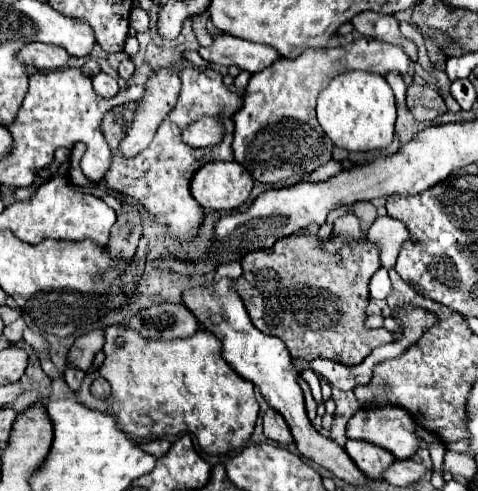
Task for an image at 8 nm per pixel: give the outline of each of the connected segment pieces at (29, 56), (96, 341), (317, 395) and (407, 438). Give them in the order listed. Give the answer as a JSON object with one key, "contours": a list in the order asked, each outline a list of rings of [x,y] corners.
{"contours":[[[[27,44],[21,48],[19,58],[27,66],[35,66],[37,70],[57,70],[67,68],[71,56],[69,52],[65,52],[65,48],[53,44]]],[[[105,328],[91,330],[91,332],[75,338],[67,360],[77,368],[87,370],[91,366],[95,354],[103,348],[103,344],[105,344]]],[[[305,370],[305,382],[311,386],[311,392],[313,392],[313,398],[319,402],[321,400],[321,388],[319,388],[319,376],[313,372],[313,370]]],[[[371,408],[371,410],[359,410],[347,424],[347,438],[351,440],[367,440],[379,448],[385,448],[391,452],[397,460],[411,458],[419,448],[419,436],[417,428],[413,424],[413,418],[403,408]]]]}

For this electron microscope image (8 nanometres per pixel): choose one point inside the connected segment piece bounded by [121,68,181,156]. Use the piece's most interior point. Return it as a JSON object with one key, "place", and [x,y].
{"place":[163,87]}

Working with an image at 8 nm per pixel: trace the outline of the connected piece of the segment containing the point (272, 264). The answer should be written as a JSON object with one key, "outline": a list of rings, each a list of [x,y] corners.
{"outline":[[[291,234],[269,250],[255,250],[241,258],[243,276],[235,280],[251,322],[263,334],[277,336],[285,342],[289,354],[295,360],[311,362],[315,358],[327,358],[345,366],[357,366],[369,354],[369,344],[389,344],[393,336],[385,328],[367,328],[367,304],[369,304],[369,278],[381,266],[379,250],[367,238],[365,244],[349,244],[341,236],[331,236],[325,248],[309,234]]]}

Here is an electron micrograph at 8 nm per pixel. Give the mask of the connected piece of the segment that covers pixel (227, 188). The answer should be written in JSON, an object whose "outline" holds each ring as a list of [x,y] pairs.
{"outline":[[[209,162],[191,180],[191,194],[203,208],[235,210],[253,190],[251,174],[239,162]]]}

